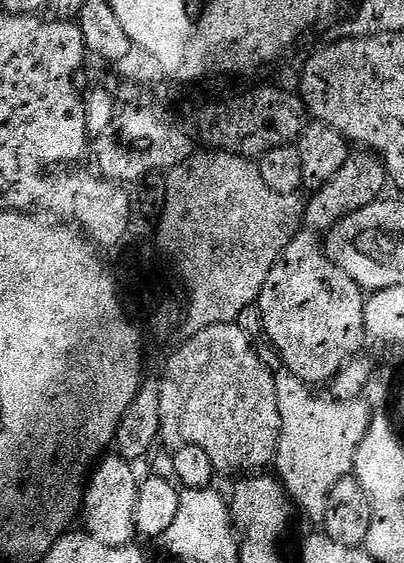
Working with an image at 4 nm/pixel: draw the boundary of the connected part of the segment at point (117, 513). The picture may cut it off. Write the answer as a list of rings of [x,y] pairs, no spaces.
[[[117,455],[105,456],[94,468],[85,484],[83,490],[82,520],[84,529],[91,537],[102,545],[114,547],[116,541],[113,536],[120,537],[123,533],[128,539],[133,538],[136,533],[135,515],[138,501],[139,478],[133,471],[133,464]]]

